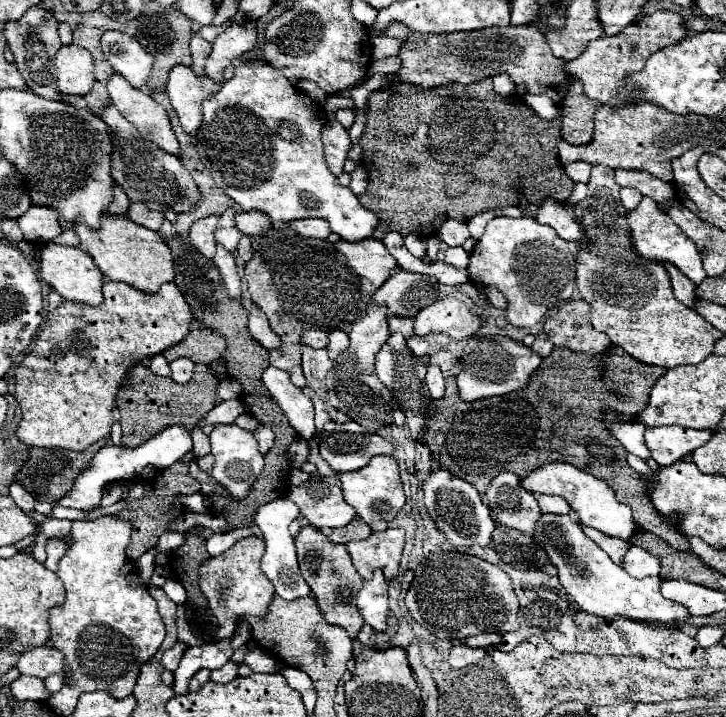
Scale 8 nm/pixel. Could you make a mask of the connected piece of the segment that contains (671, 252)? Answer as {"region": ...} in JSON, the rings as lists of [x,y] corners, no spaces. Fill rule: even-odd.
{"region":[[[642,198],[640,206],[634,208],[628,214],[628,226],[632,230],[632,240],[634,240],[634,248],[640,256],[648,258],[648,260],[656,260],[656,262],[670,262],[674,264],[682,274],[686,274],[694,284],[700,284],[706,278],[706,272],[702,268],[702,260],[698,256],[698,250],[694,246],[694,242],[668,218],[668,214],[660,212],[656,202],[650,198]]]}

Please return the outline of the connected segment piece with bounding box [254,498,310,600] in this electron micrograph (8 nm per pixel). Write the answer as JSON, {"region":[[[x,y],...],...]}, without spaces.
{"region":[[[278,498],[264,506],[260,506],[254,514],[254,524],[262,530],[266,540],[266,554],[262,556],[262,570],[268,576],[268,580],[274,584],[276,594],[284,600],[296,600],[302,596],[310,596],[310,586],[300,574],[298,562],[296,562],[296,546],[294,538],[288,532],[288,524],[298,516],[298,506],[290,498]]]}

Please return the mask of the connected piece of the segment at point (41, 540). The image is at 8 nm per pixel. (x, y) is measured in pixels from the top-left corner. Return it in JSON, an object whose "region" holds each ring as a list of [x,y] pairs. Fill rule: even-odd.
{"region":[[[37,528],[37,538],[35,542],[35,548],[33,550],[33,557],[40,563],[44,563],[46,560],[46,550],[45,550],[45,542],[47,540],[47,536],[42,533],[39,528]]]}

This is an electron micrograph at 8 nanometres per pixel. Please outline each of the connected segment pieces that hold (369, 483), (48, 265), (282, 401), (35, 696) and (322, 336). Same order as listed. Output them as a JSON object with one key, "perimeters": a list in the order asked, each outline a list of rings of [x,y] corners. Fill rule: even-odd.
{"perimeters":[[[[374,456],[366,468],[360,468],[356,472],[344,472],[338,474],[342,480],[342,490],[344,490],[344,500],[354,506],[356,514],[368,522],[390,522],[398,510],[404,506],[404,490],[398,474],[398,462],[392,456]]],[[[54,242],[46,244],[42,248],[42,258],[40,258],[40,278],[54,288],[58,294],[62,294],[66,300],[76,300],[84,302],[90,306],[102,304],[102,284],[104,284],[104,274],[98,270],[90,254],[86,254],[78,246],[58,246]]],[[[268,366],[262,374],[262,382],[272,394],[272,398],[280,404],[284,414],[288,416],[292,428],[306,440],[310,440],[316,432],[314,428],[314,404],[312,400],[292,384],[288,372]]],[[[18,676],[12,682],[12,694],[16,700],[48,700],[50,692],[44,686],[44,680],[34,676]]],[[[306,330],[302,334],[302,344],[310,348],[326,348],[328,346],[328,334],[322,330]]]]}

